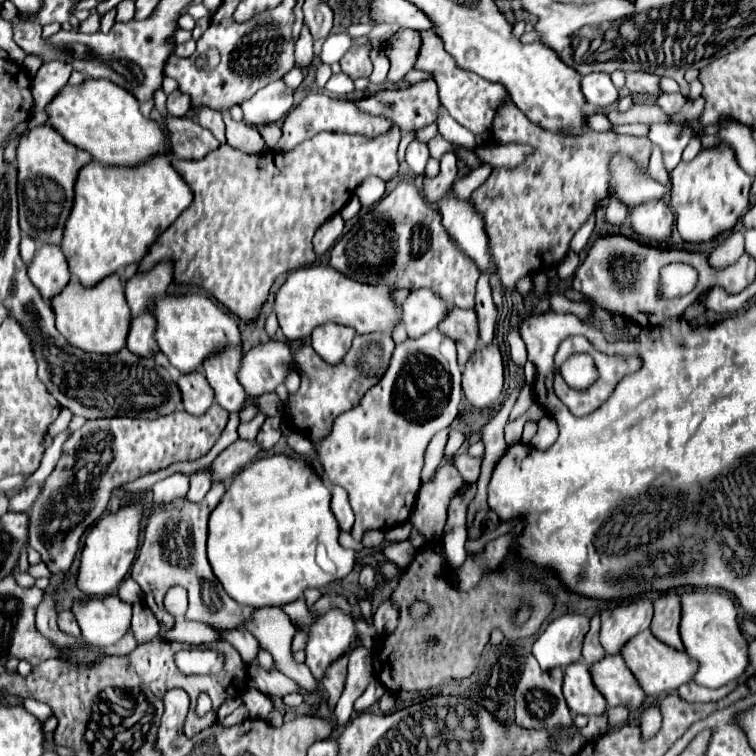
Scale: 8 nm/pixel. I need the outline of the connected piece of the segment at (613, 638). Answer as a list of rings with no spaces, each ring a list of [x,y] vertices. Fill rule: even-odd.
[[[634,599],[624,601],[616,607],[606,609],[602,615],[600,627],[600,643],[606,653],[616,655],[620,647],[632,639],[642,629],[648,629],[652,619],[652,601],[650,599]]]

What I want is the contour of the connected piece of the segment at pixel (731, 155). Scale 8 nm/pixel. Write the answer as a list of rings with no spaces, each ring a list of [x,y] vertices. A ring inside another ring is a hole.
[[[728,145],[702,149],[692,161],[678,163],[670,173],[670,181],[670,205],[676,215],[676,227],[686,241],[710,241],[716,233],[732,229],[738,217],[748,209],[752,177],[740,167],[734,149]]]

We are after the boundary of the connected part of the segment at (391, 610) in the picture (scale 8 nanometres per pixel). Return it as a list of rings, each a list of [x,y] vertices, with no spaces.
[[[390,597],[373,614],[374,627],[379,635],[392,633],[398,625],[398,619],[399,609],[393,605]]]

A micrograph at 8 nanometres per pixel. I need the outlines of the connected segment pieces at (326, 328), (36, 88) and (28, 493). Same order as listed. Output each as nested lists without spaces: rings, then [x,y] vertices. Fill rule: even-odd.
[[[320,325],[312,331],[312,347],[326,363],[338,363],[350,349],[354,335],[354,329],[344,325]]]
[[[50,61],[40,67],[32,81],[31,92],[34,98],[33,114],[42,111],[46,103],[68,83],[72,73],[72,65],[62,61]]]
[[[30,485],[26,489],[22,489],[20,493],[10,497],[10,511],[14,513],[26,513],[30,509],[30,505],[34,503],[34,499],[38,497],[40,487],[38,485]]]

